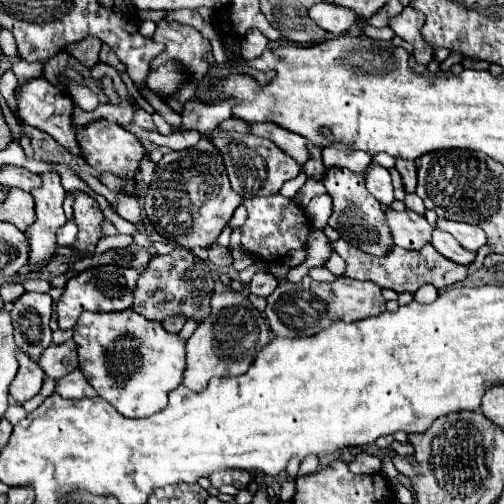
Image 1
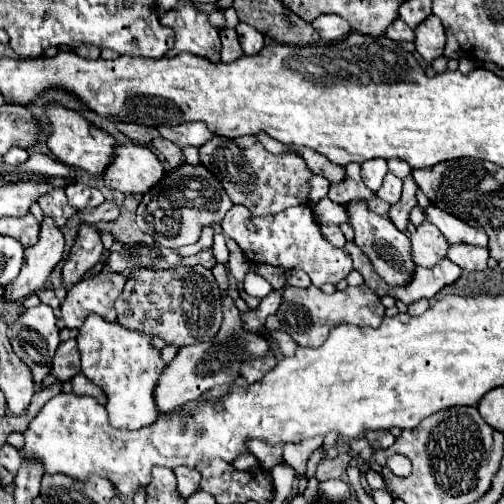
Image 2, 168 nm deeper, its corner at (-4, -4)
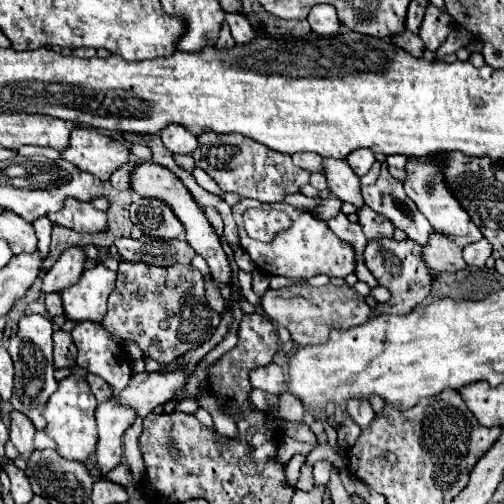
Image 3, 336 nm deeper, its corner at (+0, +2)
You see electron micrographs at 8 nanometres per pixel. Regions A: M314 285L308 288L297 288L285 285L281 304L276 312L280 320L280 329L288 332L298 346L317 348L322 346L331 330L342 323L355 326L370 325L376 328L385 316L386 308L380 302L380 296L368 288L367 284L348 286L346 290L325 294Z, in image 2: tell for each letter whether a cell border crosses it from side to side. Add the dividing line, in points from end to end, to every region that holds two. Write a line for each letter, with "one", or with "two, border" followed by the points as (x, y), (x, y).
A: one

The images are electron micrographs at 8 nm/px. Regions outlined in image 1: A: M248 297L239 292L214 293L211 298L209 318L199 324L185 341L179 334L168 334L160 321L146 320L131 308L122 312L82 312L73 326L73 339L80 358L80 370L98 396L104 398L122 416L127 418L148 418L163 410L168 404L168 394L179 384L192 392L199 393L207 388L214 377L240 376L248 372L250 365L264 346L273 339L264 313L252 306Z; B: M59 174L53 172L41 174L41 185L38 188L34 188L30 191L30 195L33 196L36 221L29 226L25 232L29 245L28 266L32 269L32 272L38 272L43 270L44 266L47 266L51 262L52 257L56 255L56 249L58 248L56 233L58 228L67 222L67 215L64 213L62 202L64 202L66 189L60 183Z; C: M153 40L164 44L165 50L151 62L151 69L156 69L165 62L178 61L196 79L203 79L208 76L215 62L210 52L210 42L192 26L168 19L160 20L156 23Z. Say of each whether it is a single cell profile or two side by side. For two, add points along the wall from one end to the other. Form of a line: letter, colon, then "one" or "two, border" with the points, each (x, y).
A: two, border (186, 341), (184, 344), (185, 366), (181, 383)
B: one
C: one

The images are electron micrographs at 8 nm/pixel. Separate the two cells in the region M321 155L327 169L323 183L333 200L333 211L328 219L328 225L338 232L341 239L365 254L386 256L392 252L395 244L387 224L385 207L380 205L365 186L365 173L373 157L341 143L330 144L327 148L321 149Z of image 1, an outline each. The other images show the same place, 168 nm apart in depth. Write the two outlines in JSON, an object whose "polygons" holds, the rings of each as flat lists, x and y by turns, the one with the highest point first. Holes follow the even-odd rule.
{"polygons":[[[341,143,330,144,321,149,322,161,326,169,344,168,356,174,365,175,373,157,361,150,352,150]],[[344,168,327,169,324,186,333,200,333,211,328,219,332,226,348,244,359,248,365,254,386,256,395,247,390,227,387,224,385,207,368,192,365,175,350,172]]]}

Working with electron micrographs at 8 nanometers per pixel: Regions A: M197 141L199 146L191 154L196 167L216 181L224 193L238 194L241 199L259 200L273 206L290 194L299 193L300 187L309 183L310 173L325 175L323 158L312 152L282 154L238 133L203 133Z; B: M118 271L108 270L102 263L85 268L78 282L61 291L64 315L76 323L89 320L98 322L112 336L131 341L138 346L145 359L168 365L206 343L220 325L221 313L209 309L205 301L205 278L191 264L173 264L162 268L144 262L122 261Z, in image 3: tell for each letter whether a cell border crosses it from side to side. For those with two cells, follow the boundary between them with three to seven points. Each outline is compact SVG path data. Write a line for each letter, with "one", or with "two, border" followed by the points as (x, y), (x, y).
A: two, border (291, 155), (291, 159), (299, 167), (310, 172)
B: two, border (117, 272), (114, 285), (106, 300), (106, 309), (99, 323)

